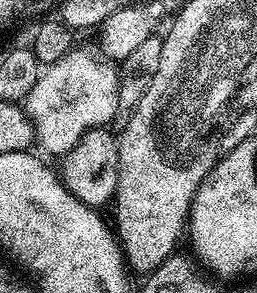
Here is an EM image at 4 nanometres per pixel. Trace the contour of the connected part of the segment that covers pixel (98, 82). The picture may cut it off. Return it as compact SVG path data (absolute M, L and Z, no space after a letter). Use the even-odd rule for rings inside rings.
M70 49L60 60L47 65L36 80L32 92L28 92L24 103L26 115L34 126L34 136L37 145L43 146L50 154L61 156L68 153L84 137L89 130L101 130L109 127L110 121L120 114L118 108L118 80L120 70L113 61L93 54L90 50Z

